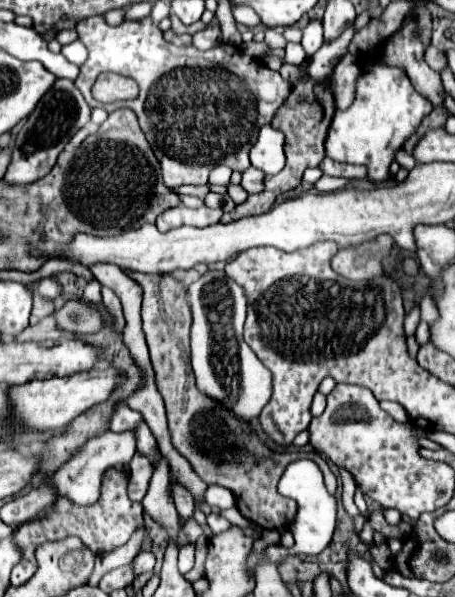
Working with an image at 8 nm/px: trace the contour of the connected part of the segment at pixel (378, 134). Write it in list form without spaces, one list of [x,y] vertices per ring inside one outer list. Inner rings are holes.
[[[373,49],[369,55],[361,57],[363,73],[357,81],[357,97],[349,109],[335,111],[325,141],[327,157],[339,163],[365,165],[367,179],[375,183],[383,183],[391,177],[389,165],[395,161],[395,153],[433,109],[431,101],[415,91],[403,69],[379,65],[379,53],[381,49]]]

